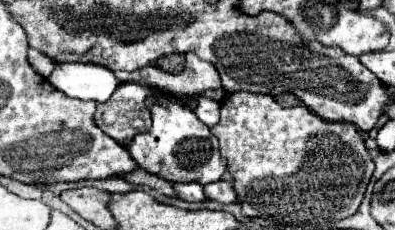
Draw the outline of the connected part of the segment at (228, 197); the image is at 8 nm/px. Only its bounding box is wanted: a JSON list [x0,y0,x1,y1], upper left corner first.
[205,181,237,203]

